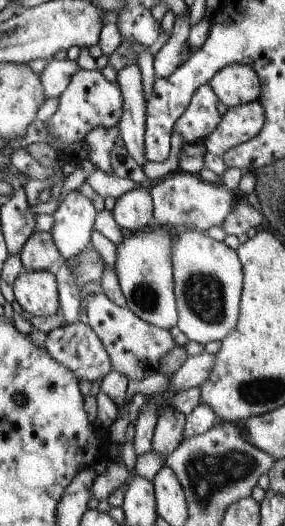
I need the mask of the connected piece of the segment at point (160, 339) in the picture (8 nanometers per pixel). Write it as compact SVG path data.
M98 289L88 296L84 308L87 324L100 338L101 344L109 357L112 370L123 373L127 381L140 381L153 373L157 373L159 360L176 346L171 333L167 329L147 324L147 322L135 316L126 306L120 307L113 304Z

